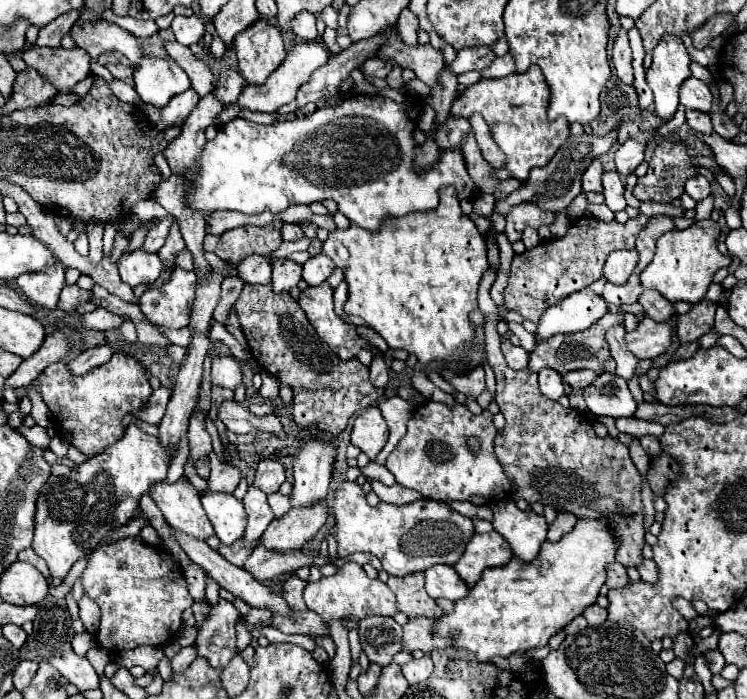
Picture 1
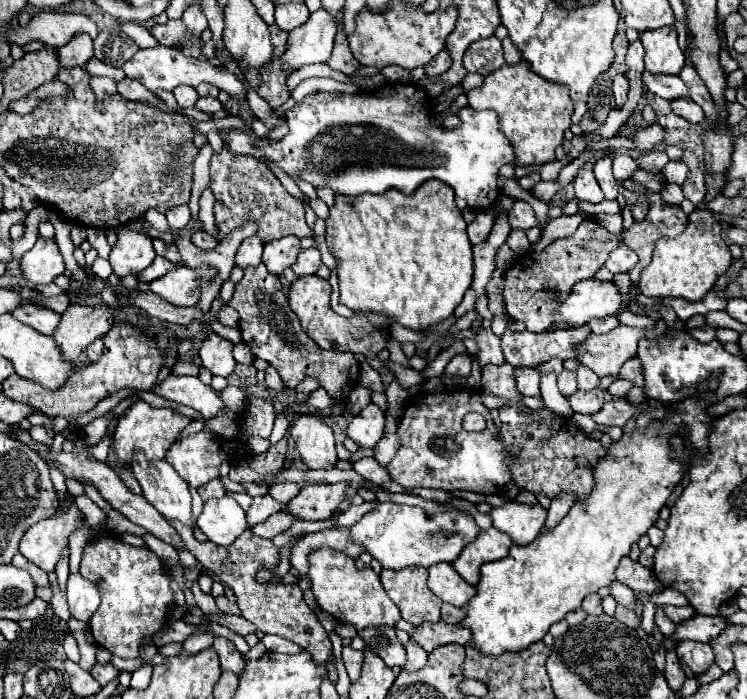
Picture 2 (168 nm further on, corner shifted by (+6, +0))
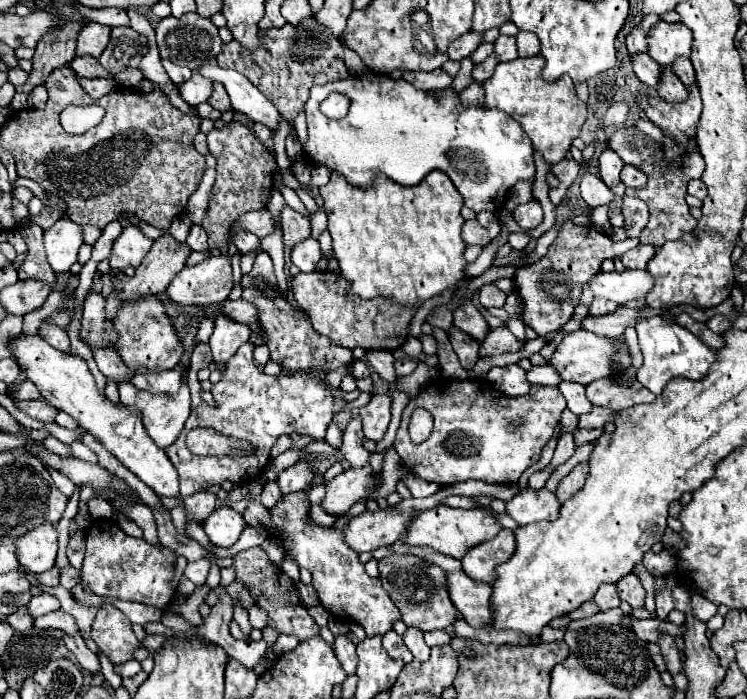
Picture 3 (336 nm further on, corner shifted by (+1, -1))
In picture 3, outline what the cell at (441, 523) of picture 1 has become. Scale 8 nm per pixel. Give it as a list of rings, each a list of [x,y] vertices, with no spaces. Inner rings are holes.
[[[437,506],[431,510],[421,512],[409,526],[405,544],[407,546],[431,546],[433,550],[453,556],[453,558],[463,558],[465,552],[481,542],[487,542],[495,538],[501,530],[501,524],[497,522],[495,514],[491,508],[471,508],[471,510],[461,510],[461,508],[447,508],[447,506]]]

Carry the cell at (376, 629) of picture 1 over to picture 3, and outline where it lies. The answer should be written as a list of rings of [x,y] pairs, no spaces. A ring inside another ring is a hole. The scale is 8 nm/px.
[[[389,630],[389,632],[383,636],[383,646],[385,646],[385,650],[387,650],[387,654],[389,654],[391,658],[402,658],[404,662],[412,662],[414,659],[414,657],[409,654],[407,646],[403,644],[403,638],[401,638],[397,632],[393,632],[393,630]]]

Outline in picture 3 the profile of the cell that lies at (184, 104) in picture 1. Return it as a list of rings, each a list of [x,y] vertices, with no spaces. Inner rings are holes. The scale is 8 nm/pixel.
[[[193,70],[193,76],[179,86],[181,98],[193,108],[201,102],[207,102],[207,98],[211,96],[211,90],[213,90],[213,82],[205,76],[201,76],[199,70]]]

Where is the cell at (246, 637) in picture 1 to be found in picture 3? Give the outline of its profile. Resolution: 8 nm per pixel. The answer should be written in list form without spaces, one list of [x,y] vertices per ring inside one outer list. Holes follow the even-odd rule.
[[[251,606],[251,608],[249,608],[249,622],[251,622],[253,628],[263,630],[263,628],[267,626],[267,612],[261,610],[259,606]]]

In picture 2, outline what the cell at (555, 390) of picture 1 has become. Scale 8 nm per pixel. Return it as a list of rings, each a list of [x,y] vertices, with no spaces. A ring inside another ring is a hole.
[[[528,367],[516,369],[516,385],[522,395],[540,398],[540,371]]]

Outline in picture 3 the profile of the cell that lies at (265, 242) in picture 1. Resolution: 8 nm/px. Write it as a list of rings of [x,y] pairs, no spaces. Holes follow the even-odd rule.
[[[231,122],[225,128],[213,128],[207,134],[207,146],[217,160],[215,166],[217,178],[211,188],[209,206],[201,226],[209,236],[209,248],[219,249],[222,254],[227,254],[233,220],[237,220],[241,214],[249,210],[261,210],[267,206],[267,200],[271,196],[271,186],[273,186],[271,172],[277,168],[277,164],[271,152],[253,136],[253,132],[239,122]]]

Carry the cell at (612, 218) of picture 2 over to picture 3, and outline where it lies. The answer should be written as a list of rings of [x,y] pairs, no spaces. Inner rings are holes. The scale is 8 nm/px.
[[[645,244],[645,246],[637,246],[629,252],[625,252],[621,256],[621,260],[623,260],[625,268],[647,268],[647,262],[653,258],[653,254],[655,254],[655,246]]]

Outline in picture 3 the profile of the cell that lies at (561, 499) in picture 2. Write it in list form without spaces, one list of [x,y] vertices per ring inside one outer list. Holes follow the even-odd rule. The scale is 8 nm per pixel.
[[[581,462],[581,464],[577,464],[563,480],[561,480],[561,484],[557,486],[557,498],[559,498],[559,502],[565,502],[569,496],[573,496],[575,492],[579,492],[581,488],[583,488],[583,484],[585,484],[585,478],[587,478],[587,472],[589,472],[589,466],[587,466],[587,462]]]

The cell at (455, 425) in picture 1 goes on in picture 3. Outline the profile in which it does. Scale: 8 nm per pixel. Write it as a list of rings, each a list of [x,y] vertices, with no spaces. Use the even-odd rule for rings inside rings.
[[[485,378],[449,380],[449,384],[447,382],[429,384],[423,392],[419,392],[415,398],[411,398],[407,408],[403,410],[401,426],[397,430],[397,438],[395,438],[393,446],[395,446],[397,454],[401,456],[401,460],[405,462],[405,466],[409,468],[409,472],[413,472],[415,476],[419,476],[427,482],[435,482],[441,486],[463,482],[463,480],[481,480],[487,484],[517,482],[519,476],[529,466],[539,462],[541,450],[549,442],[549,438],[553,436],[555,426],[559,424],[563,410],[565,410],[565,398],[561,396],[557,386],[533,384],[525,396],[511,398],[511,396],[505,396],[505,394],[493,390],[489,380],[485,380]],[[415,408],[425,408],[435,418],[433,432],[423,444],[413,444],[409,434],[407,434],[409,418],[411,418]]]

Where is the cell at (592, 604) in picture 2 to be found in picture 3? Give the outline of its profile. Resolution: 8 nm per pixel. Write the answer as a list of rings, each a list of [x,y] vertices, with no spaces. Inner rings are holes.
[[[601,584],[595,598],[593,598],[601,610],[609,608],[619,608],[619,596],[617,596],[617,586],[615,584]]]

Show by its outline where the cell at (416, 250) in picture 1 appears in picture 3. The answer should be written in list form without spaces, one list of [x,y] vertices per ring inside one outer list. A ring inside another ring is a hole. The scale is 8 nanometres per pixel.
[[[441,170],[429,172],[417,186],[399,186],[391,178],[377,174],[377,180],[369,188],[353,186],[339,172],[331,172],[331,180],[325,186],[319,186],[323,198],[323,208],[329,216],[327,230],[333,238],[333,254],[339,262],[341,274],[351,280],[351,292],[361,298],[389,296],[405,306],[419,306],[435,294],[451,288],[463,280],[463,250],[465,242],[461,240],[461,208],[463,200],[449,176]]]

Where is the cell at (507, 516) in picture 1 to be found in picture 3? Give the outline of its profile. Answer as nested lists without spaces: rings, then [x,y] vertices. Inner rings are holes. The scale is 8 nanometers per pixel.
[[[523,488],[507,502],[507,514],[519,526],[527,526],[541,520],[555,520],[559,516],[559,508],[561,504],[557,496],[547,488],[541,490]]]

